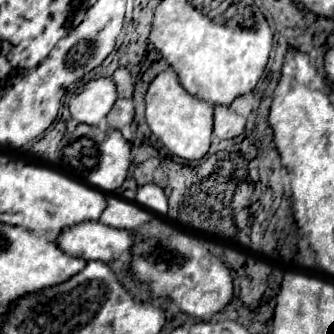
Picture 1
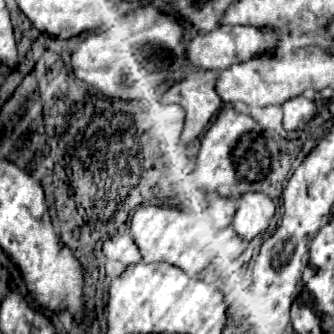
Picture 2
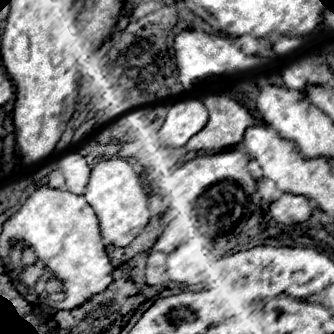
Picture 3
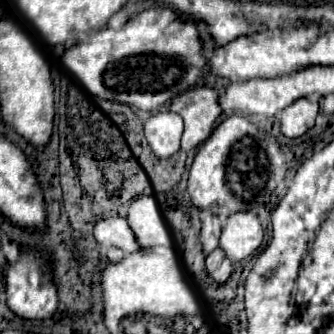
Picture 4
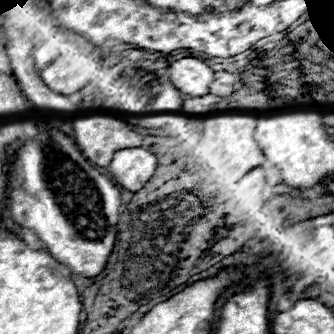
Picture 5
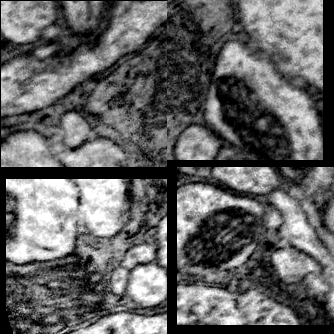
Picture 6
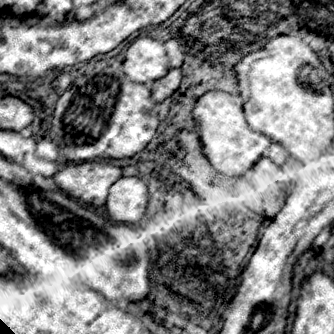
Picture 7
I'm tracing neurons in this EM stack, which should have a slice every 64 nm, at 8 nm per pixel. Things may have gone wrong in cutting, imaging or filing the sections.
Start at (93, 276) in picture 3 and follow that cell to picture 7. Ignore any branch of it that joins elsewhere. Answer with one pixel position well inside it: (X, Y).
(303, 121)

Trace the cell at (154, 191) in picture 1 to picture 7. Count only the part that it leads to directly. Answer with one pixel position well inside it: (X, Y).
(125, 201)

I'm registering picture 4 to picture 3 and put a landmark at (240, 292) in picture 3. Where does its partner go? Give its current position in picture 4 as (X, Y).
(313, 212)

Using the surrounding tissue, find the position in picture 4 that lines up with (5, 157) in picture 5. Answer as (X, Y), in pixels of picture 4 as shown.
(213, 16)

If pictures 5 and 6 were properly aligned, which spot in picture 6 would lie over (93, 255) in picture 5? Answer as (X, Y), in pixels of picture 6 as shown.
(226, 57)

